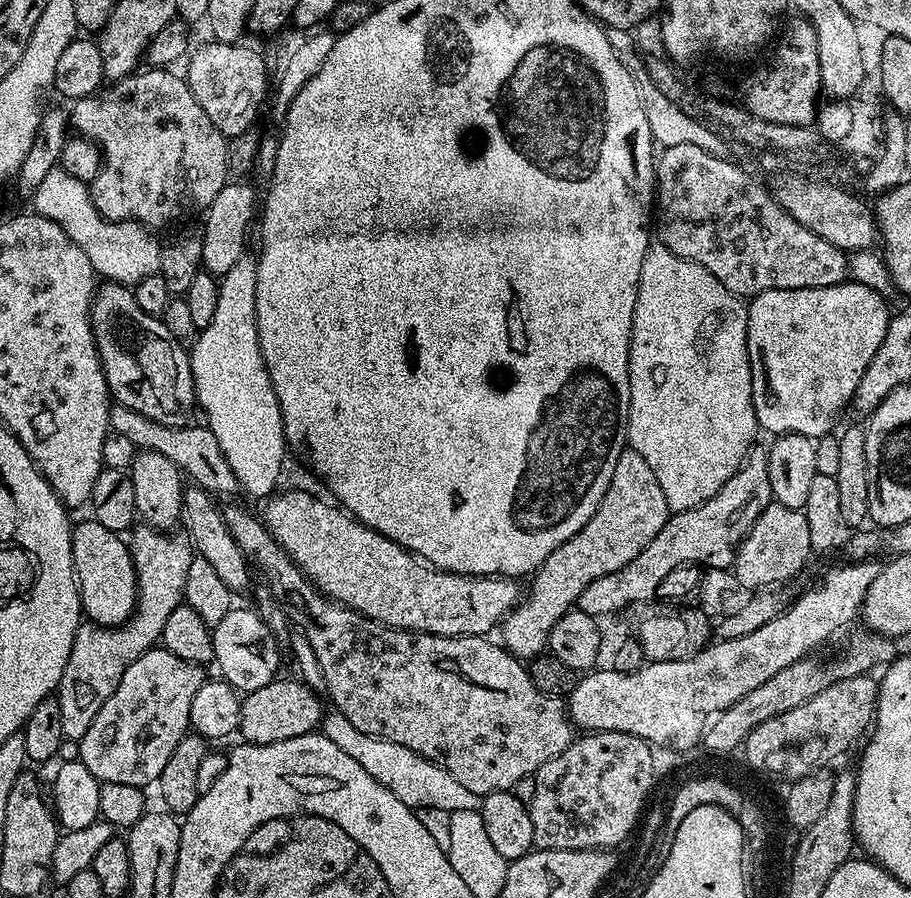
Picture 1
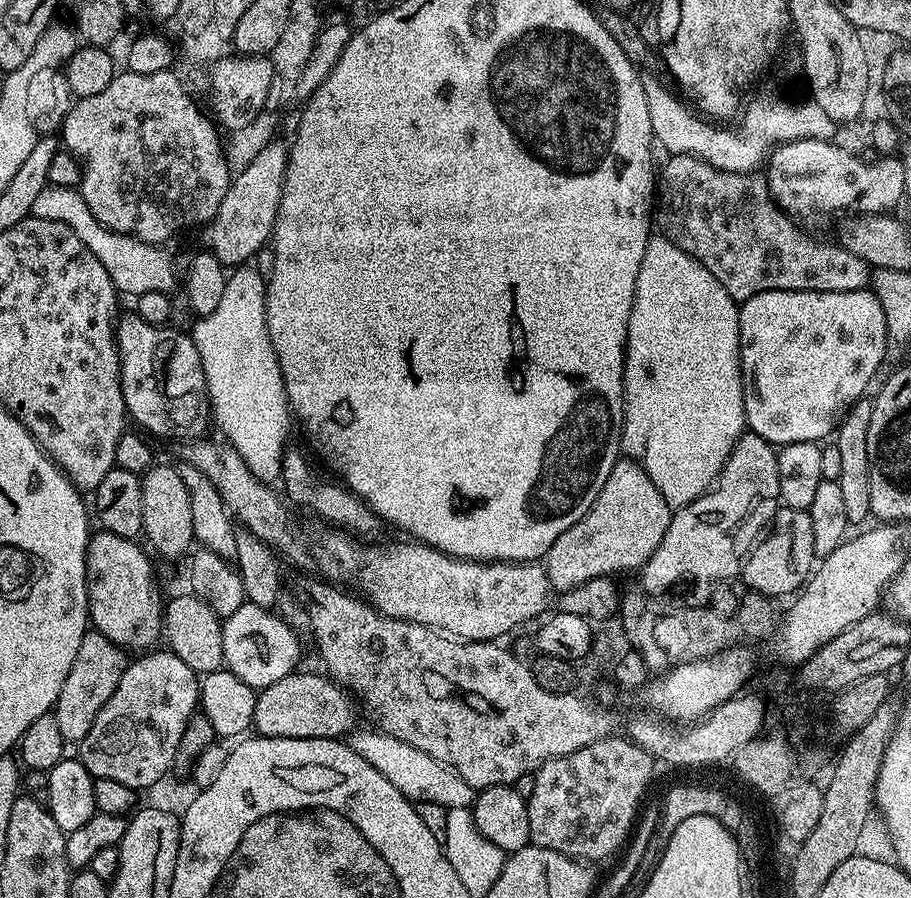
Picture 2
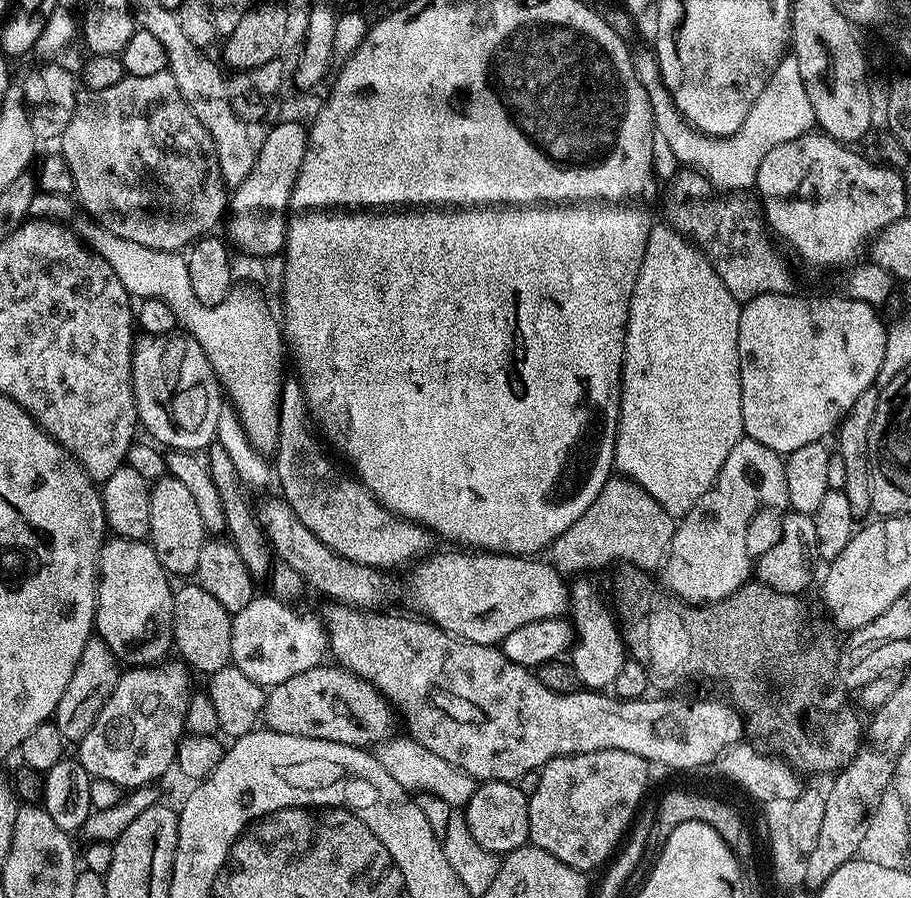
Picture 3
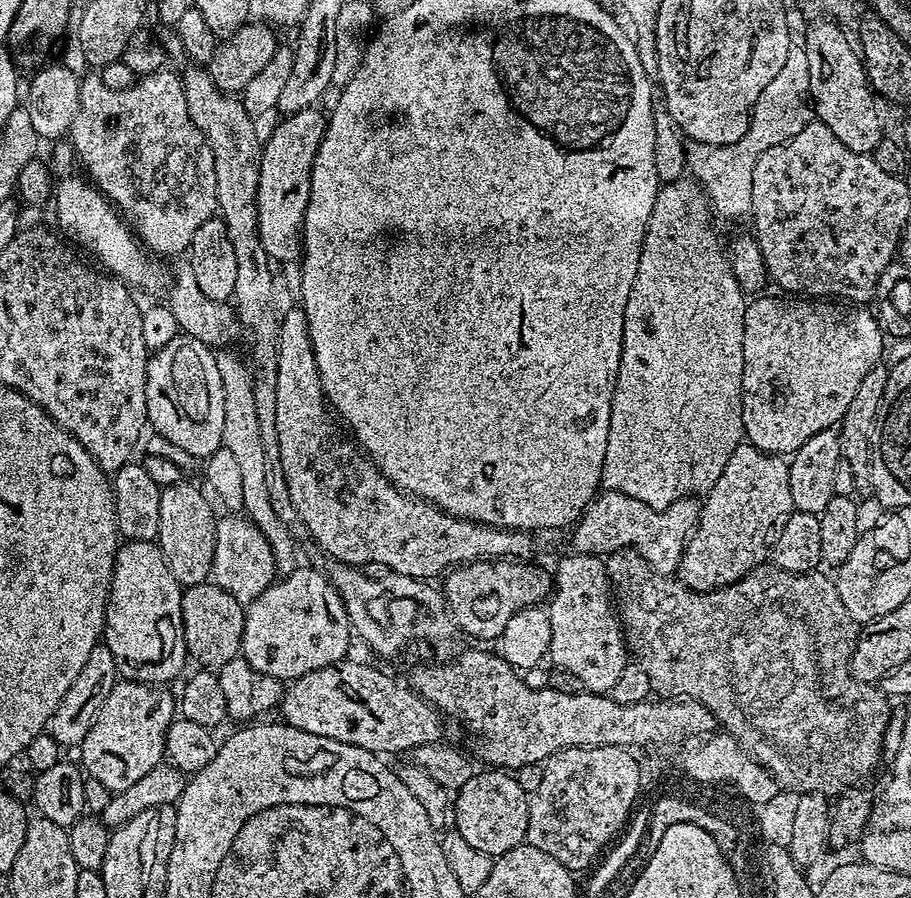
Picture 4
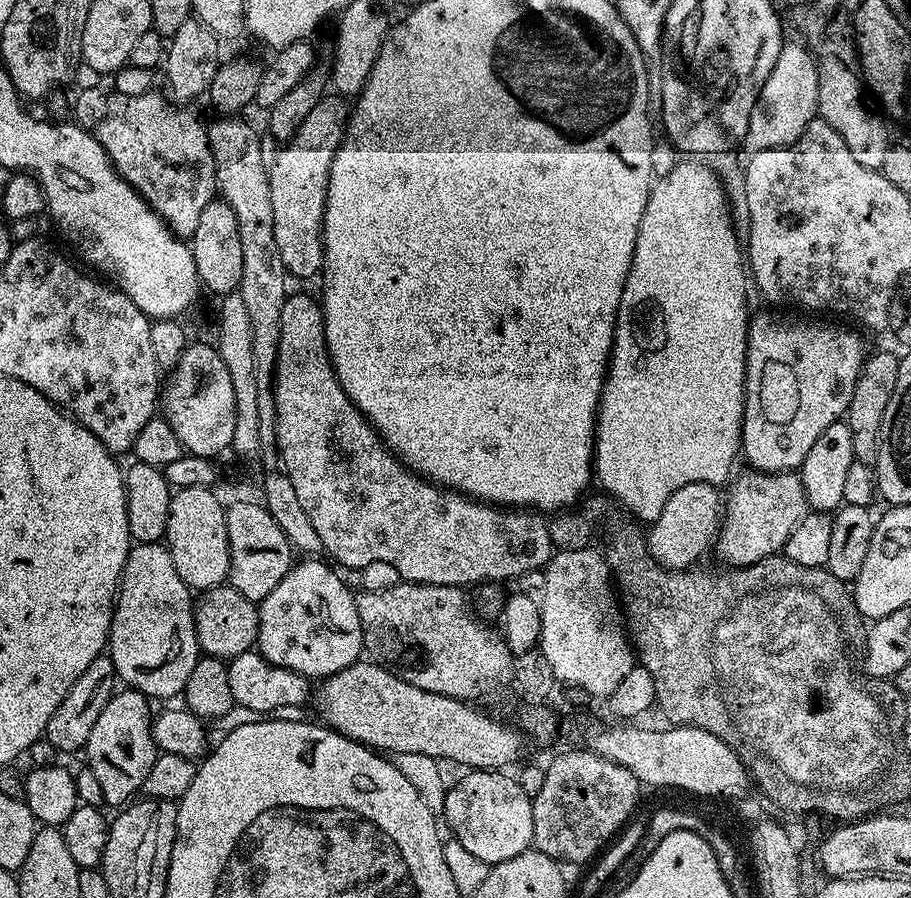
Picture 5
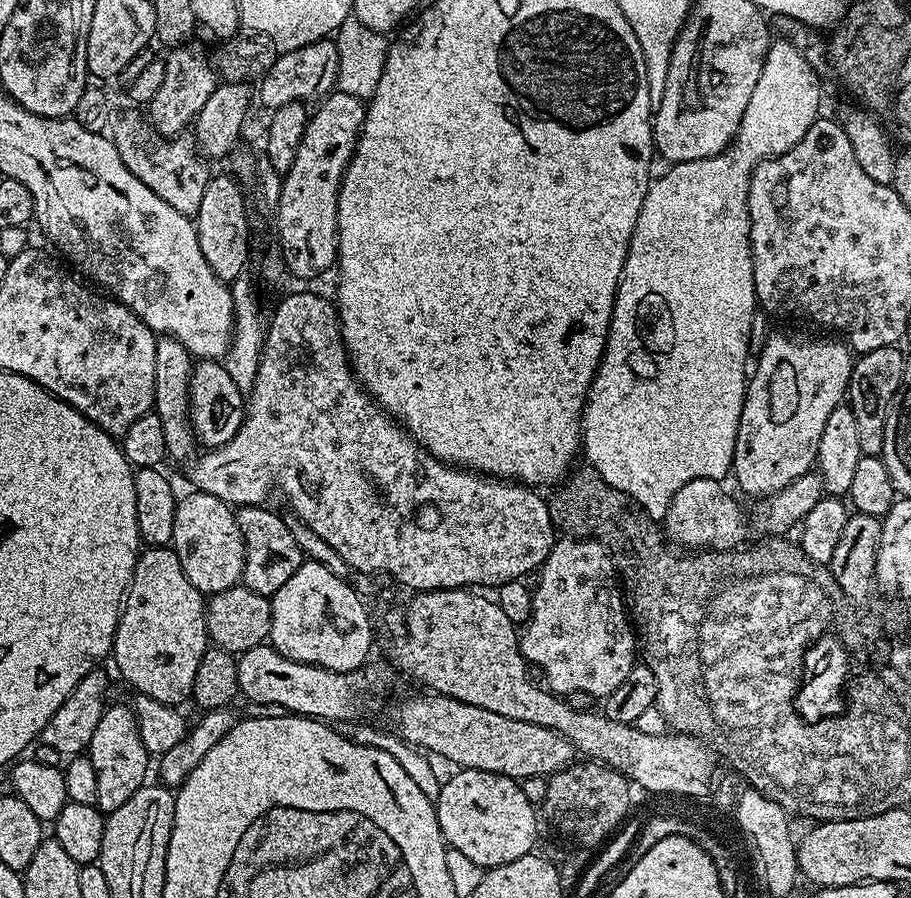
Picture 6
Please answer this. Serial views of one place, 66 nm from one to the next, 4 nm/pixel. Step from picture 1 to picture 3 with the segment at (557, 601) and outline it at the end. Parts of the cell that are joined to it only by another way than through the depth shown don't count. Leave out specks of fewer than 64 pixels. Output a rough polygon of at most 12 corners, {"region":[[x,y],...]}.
{"region":[[609,478],[552,543],[561,574],[668,559],[677,521]]}

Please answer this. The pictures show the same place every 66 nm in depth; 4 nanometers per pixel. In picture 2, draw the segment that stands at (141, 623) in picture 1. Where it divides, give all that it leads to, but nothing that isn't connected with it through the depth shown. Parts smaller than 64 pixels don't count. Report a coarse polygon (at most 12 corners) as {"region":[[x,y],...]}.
{"region":[[89,630],[54,714],[82,742],[130,660]]}

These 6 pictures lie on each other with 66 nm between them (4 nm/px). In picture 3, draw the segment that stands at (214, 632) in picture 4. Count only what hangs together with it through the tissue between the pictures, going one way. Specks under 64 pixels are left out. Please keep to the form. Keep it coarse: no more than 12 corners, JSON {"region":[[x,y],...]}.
{"region":[[200,583],[174,592],[172,642],[193,673],[229,667],[233,613]]}

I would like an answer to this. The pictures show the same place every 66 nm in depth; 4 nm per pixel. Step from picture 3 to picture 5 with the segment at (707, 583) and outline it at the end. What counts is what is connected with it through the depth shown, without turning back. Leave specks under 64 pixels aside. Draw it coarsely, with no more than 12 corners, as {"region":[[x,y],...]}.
{"region":[[747,471],[714,552],[727,567],[777,555],[809,509],[797,473]]}

